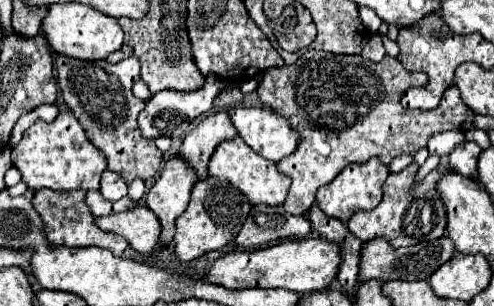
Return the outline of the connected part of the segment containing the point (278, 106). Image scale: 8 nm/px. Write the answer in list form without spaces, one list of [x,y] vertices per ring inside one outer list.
[[[322,50],[310,52],[310,64],[292,64],[282,68],[270,68],[264,72],[264,80],[258,86],[258,96],[274,112],[290,118],[292,126],[300,130],[302,142],[298,150],[278,162],[278,170],[292,178],[290,192],[282,204],[288,214],[304,216],[316,200],[316,190],[332,182],[348,164],[364,164],[372,156],[390,164],[402,152],[416,154],[428,144],[428,138],[444,130],[466,130],[472,126],[472,110],[460,98],[456,86],[450,86],[436,110],[410,110],[400,103],[400,91],[427,85],[428,76],[423,72],[408,72],[396,58],[386,56],[382,62],[370,62],[362,56],[338,56]]]

